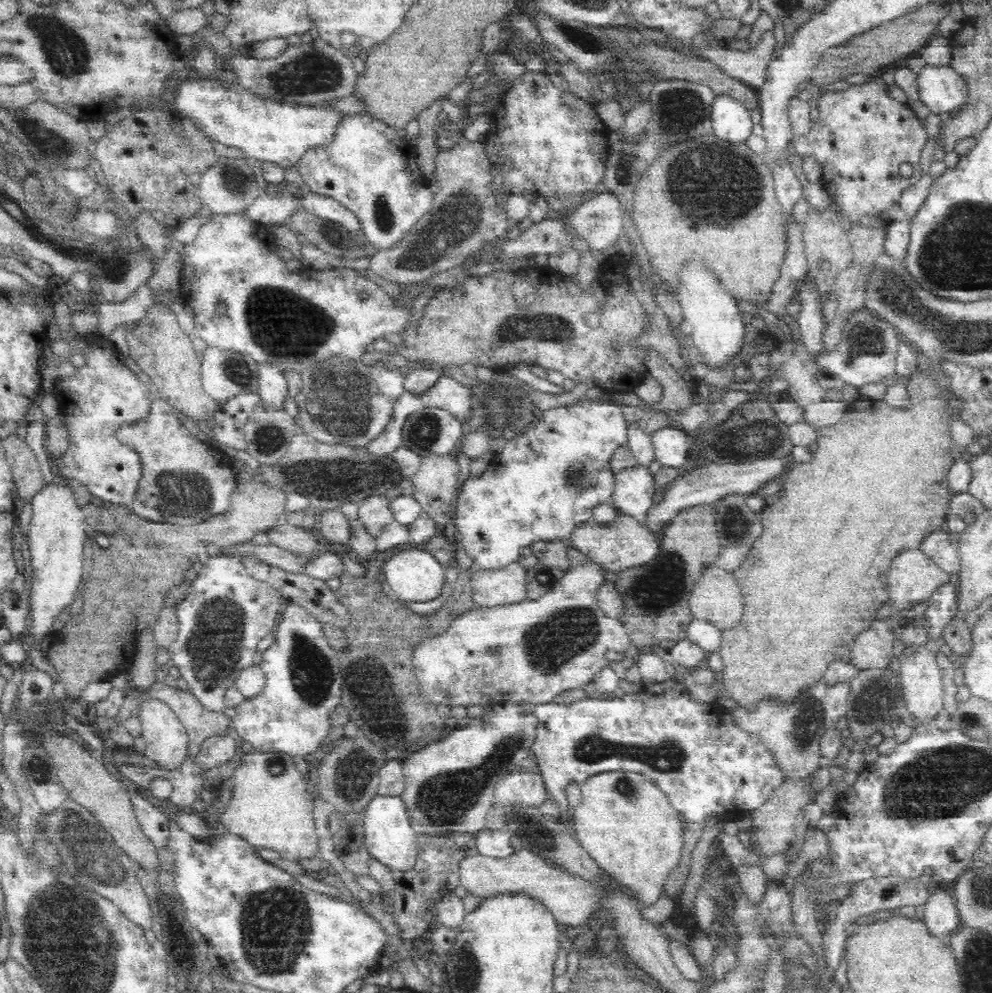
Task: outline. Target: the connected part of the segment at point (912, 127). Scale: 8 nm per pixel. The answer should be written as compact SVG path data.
M872 81L851 83L844 90L815 90L810 102L813 111L810 130L792 137L792 141L801 160L812 158L822 170L818 183L831 199L827 211L840 216L841 222L848 220L850 226L858 225L862 216L870 216L878 223L878 214L899 202L902 191L922 176L920 152L927 142L926 128L907 103L890 97L880 84Z

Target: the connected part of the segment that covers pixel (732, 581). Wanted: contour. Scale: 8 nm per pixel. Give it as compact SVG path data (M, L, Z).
M715 562L707 565L703 570L689 600L693 616L706 618L713 622L718 628L730 628L736 626L743 615L744 599L739 585L732 571L724 570Z

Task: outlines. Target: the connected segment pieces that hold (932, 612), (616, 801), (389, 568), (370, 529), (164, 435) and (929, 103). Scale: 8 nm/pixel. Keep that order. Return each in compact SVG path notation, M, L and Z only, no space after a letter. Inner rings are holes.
M953 578L940 582L927 598L928 608L925 611L931 637L940 638L942 624L955 614L959 606L959 587Z
M611 770L592 775L580 784L579 789L581 803L571 810L573 820L569 826L580 845L602 869L612 873L622 883L636 888L641 906L654 903L660 896L663 881L672 869L678 867L684 848L686 822L673 807L670 797L653 778L630 770Z
M427 546L400 550L384 561L383 569L386 582L394 590L400 601L424 602L441 594L445 580L442 565L427 551Z
M378 496L366 497L358 503L358 522L361 523L364 531L376 538L383 530L383 527L393 519L386 506L387 498Z
M148 411L146 414L144 414L143 417L136 420L134 423L116 426L116 428L113 430L113 438L118 443L122 444L127 450L130 450L138 458L138 463L140 463L140 474L139 474L140 478L138 478L138 482L136 482L137 486L135 487L134 494L132 494L132 500L130 500L130 502L128 502L128 505L130 506L130 510L133 513L138 514L143 518L146 518L146 519L149 519L149 520L152 520L155 522L164 522L164 523L169 523L172 525L187 526L187 525L197 524L198 522L204 522L204 520L211 518L213 515L218 515L218 514L224 513L224 510L227 510L229 508L230 493L232 492L233 487L236 485L236 477L233 475L233 472L228 467L224 466L224 464L220 464L220 460L222 460L222 458L220 458L220 456L216 456L216 452L214 452L214 450L212 450L213 448L209 447L208 444L205 441L203 441L198 435L196 435L194 438L192 438L192 436L190 436L190 434L188 434L188 430L186 430L186 428L184 428L184 426L182 426L182 424L180 424L180 421L184 421L184 420L178 420L178 419L183 419L183 418L176 418L176 417L180 417L180 416L178 414L168 414L168 412L160 412L160 414L154 414L154 412Z
M926 65L916 77L916 100L934 116L958 109L964 100L964 86L946 66Z

